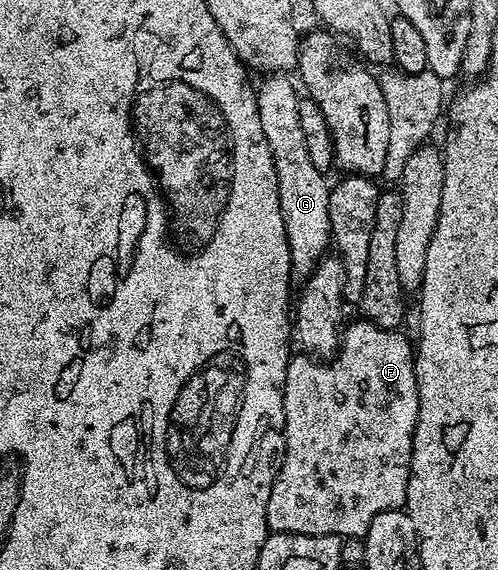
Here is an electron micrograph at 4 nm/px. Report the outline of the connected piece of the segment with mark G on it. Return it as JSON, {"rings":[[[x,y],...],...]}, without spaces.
{"rings":[[[267,74],[257,84],[257,114],[261,114],[261,131],[265,134],[265,142],[269,142],[269,150],[273,154],[273,166],[277,170],[277,190],[281,198],[281,218],[285,218],[285,234],[289,238],[289,258],[291,274],[296,281],[302,282],[310,276],[319,261],[328,255],[332,247],[331,227],[329,226],[329,180],[324,173],[313,166],[309,159],[309,150],[305,146],[305,134],[301,134],[301,121],[297,115],[300,93],[295,93],[296,81],[290,80],[287,74]]]}

